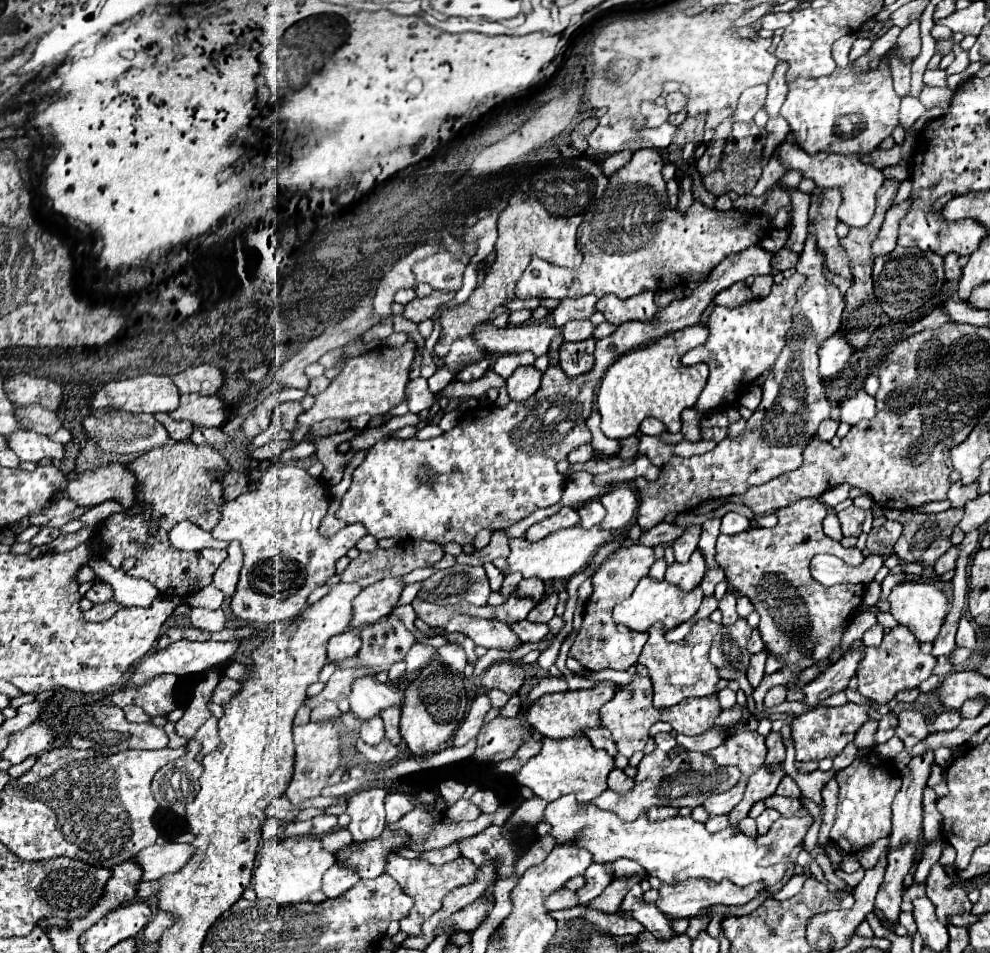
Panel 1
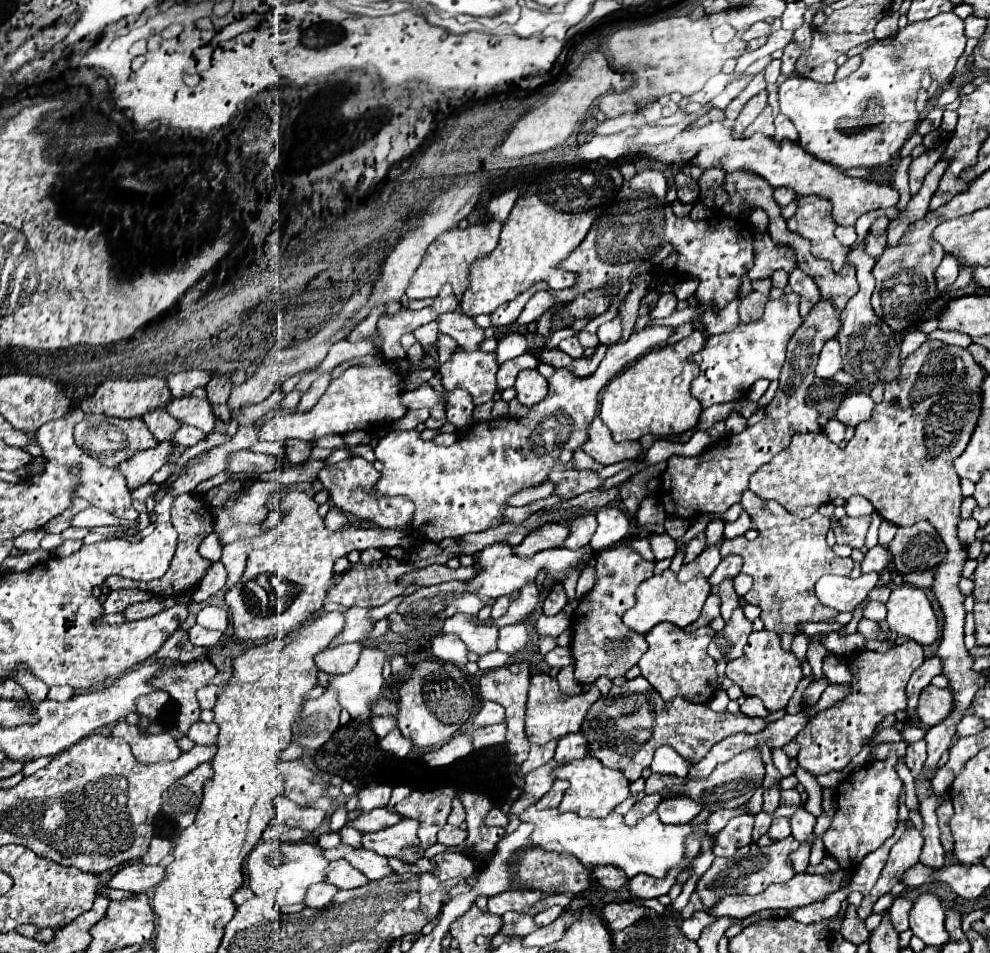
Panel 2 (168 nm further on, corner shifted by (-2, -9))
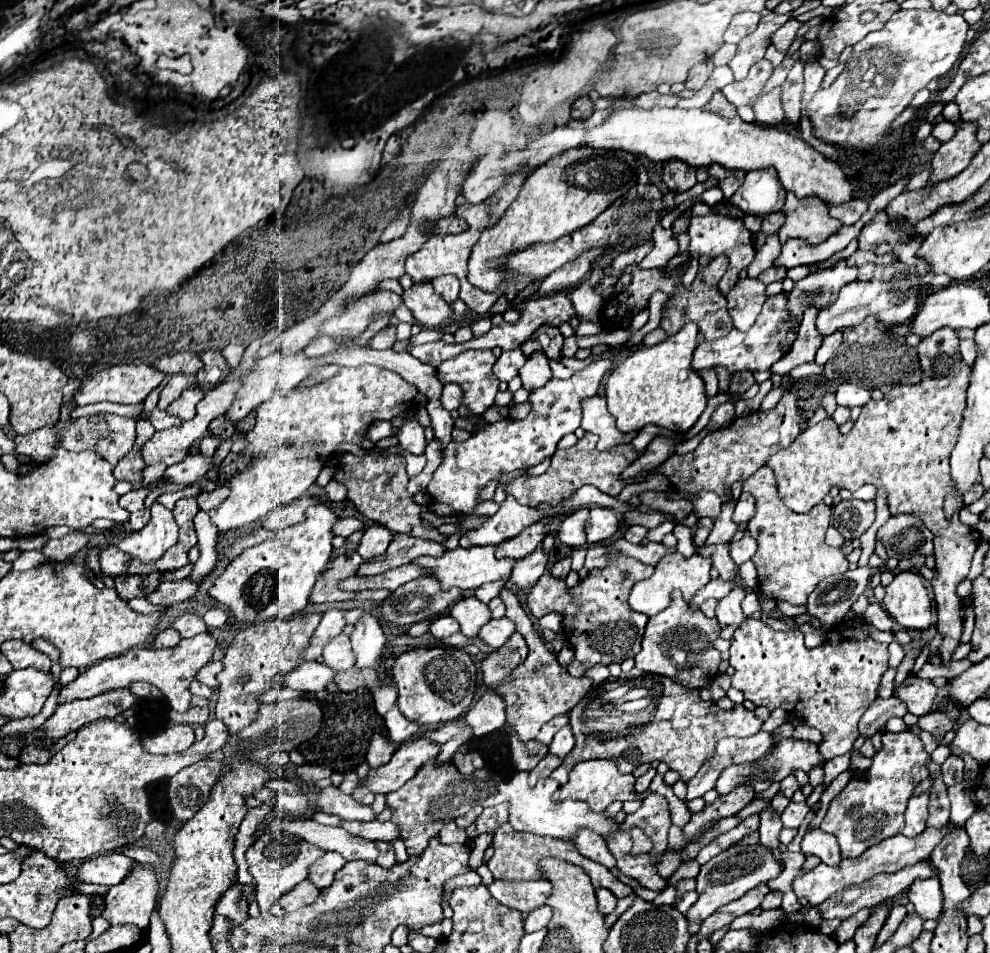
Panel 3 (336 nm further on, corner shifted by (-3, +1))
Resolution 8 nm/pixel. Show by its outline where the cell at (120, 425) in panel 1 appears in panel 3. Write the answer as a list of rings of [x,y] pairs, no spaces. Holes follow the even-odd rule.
[[[89,415],[73,419],[69,427],[61,431],[61,445],[67,451],[95,451],[105,453],[105,459],[115,467],[121,457],[125,457],[135,443],[135,421],[131,417],[119,415]]]

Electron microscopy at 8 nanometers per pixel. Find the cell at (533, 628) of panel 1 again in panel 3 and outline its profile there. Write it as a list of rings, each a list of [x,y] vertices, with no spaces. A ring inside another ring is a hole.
[[[501,617],[501,619],[493,619],[493,621],[487,621],[483,627],[481,627],[481,633],[477,635],[477,639],[481,639],[491,651],[499,649],[507,639],[509,635],[515,631],[515,625],[513,621],[509,621],[507,617]]]

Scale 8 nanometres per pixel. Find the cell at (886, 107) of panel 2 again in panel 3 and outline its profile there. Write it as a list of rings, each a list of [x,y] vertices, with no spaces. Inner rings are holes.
[[[899,9],[879,31],[853,45],[845,71],[829,89],[817,91],[809,105],[815,135],[839,147],[867,149],[883,139],[891,121],[931,79],[943,77],[961,57],[967,43],[967,21],[941,11]]]

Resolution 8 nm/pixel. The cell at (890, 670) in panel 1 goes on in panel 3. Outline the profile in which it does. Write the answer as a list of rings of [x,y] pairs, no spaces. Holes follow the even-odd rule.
[[[745,619],[731,637],[729,663],[735,667],[733,687],[743,691],[745,699],[757,707],[783,707],[791,715],[801,715],[807,725],[823,733],[821,757],[833,759],[853,749],[859,737],[857,723],[877,699],[881,675],[887,671],[887,657],[887,645],[871,637],[847,639],[829,629],[827,639],[819,647],[807,649],[799,629],[773,631],[763,621]]]

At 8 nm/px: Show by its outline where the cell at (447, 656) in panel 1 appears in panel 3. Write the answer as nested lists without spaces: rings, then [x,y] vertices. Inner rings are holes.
[[[443,615],[443,617],[437,617],[431,623],[429,631],[431,631],[433,637],[449,637],[449,635],[453,635],[453,633],[459,631],[459,625],[457,625],[457,621],[453,621],[453,617]]]

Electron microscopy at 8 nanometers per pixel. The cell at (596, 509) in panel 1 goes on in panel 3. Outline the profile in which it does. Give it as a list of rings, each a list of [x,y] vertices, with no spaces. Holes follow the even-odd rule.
[[[587,507],[577,509],[571,515],[567,515],[561,521],[559,529],[557,529],[559,541],[569,545],[569,547],[581,547],[581,545],[585,545],[585,521],[587,521],[587,515],[589,515]]]

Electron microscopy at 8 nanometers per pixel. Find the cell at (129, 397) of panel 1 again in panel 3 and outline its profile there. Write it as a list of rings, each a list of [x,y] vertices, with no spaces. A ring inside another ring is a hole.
[[[145,363],[139,365],[113,365],[103,369],[101,373],[85,379],[79,387],[79,391],[73,395],[75,405],[91,405],[99,401],[109,401],[109,403],[123,403],[123,405],[133,405],[133,403],[143,403],[145,397],[165,379],[165,375]]]

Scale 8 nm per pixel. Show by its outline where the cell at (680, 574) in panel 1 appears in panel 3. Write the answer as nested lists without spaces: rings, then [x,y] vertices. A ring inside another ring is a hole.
[[[731,493],[725,495],[725,503],[723,503],[723,509],[721,509],[721,515],[717,517],[715,521],[715,527],[707,539],[707,545],[713,545],[713,543],[729,543],[731,537],[737,533],[739,525],[733,523],[731,515],[733,515],[733,507],[735,507],[735,499],[731,497]]]

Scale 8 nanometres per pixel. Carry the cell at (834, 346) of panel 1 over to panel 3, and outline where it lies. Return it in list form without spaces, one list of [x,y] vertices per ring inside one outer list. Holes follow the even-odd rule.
[[[841,331],[825,337],[823,343],[821,343],[821,347],[819,347],[819,351],[817,351],[815,363],[817,363],[817,365],[825,365],[825,363],[833,357],[833,353],[835,353],[835,349],[837,349],[839,345],[841,345]]]

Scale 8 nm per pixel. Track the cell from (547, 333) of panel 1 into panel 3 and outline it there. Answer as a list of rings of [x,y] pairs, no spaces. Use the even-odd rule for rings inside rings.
[[[413,283],[401,297],[421,327],[439,329],[453,321],[451,305],[433,291],[431,283]]]

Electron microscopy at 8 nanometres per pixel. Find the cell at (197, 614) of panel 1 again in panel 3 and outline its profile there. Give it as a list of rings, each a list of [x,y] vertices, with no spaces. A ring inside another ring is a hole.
[[[185,613],[185,615],[179,615],[173,623],[171,623],[173,629],[179,631],[181,637],[195,637],[203,631],[207,631],[207,625],[203,623],[203,619],[195,613]]]

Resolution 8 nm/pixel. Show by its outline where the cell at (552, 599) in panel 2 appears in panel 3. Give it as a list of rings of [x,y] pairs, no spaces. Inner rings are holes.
[[[563,557],[563,559],[559,559],[559,561],[551,567],[551,573],[553,573],[553,577],[557,577],[557,579],[565,579],[569,571],[571,571],[571,557]]]

